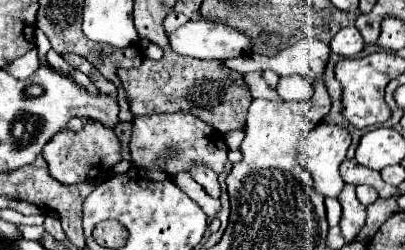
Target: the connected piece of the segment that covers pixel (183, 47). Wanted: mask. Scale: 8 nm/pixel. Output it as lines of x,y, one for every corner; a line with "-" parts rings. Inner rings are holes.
188,21
174,33
170,33
170,45
176,53
196,59
230,59
250,51
250,37
238,33
232,27

